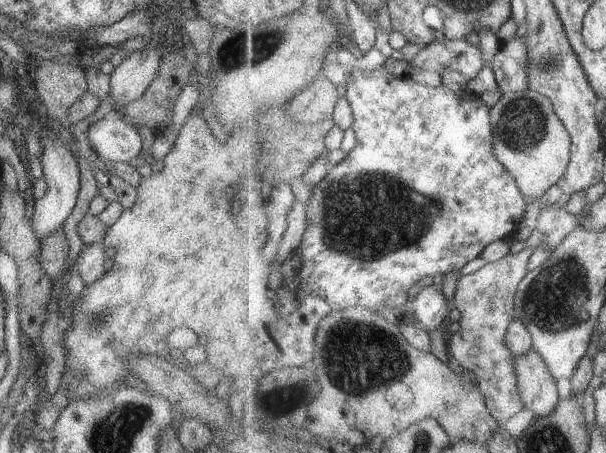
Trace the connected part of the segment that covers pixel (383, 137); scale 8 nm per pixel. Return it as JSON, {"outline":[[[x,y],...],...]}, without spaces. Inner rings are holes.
{"outline":[[[385,67],[373,71],[351,69],[346,94],[348,102],[352,106],[355,118],[353,129],[358,141],[356,147],[330,170],[327,178],[317,184],[313,194],[307,198],[309,230],[305,232],[301,250],[296,253],[301,257],[303,264],[297,274],[303,280],[301,286],[305,292],[327,300],[335,310],[361,305],[381,313],[379,307],[383,304],[389,308],[397,308],[411,302],[415,288],[423,278],[434,277],[437,274],[446,275],[449,272],[461,270],[469,262],[479,258],[483,250],[495,240],[512,238],[524,223],[525,212],[528,211],[528,200],[516,176],[513,176],[513,172],[497,156],[497,134],[496,126],[492,122],[492,108],[483,102],[481,95],[470,92],[468,89],[455,92],[444,84],[439,86],[423,85],[415,82],[409,74],[396,76],[387,72]]]}

